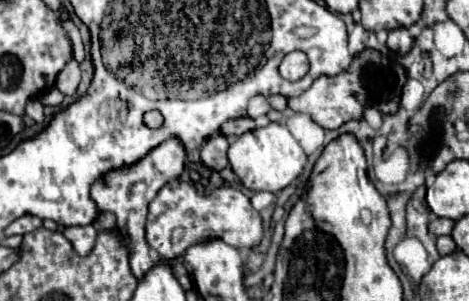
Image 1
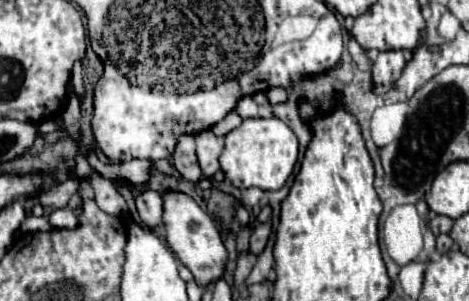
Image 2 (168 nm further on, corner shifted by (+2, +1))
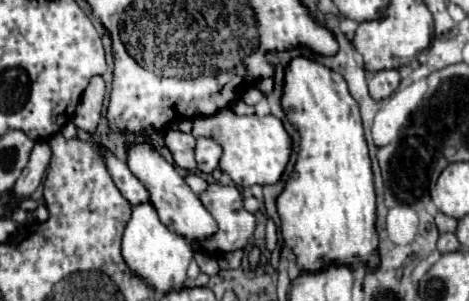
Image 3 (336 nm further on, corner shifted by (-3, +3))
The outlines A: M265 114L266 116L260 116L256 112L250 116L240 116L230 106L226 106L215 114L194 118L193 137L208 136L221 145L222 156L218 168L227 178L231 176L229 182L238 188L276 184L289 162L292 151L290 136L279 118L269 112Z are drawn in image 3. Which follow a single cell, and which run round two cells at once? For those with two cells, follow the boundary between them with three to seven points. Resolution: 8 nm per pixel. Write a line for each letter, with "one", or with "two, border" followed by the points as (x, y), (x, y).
A: one

